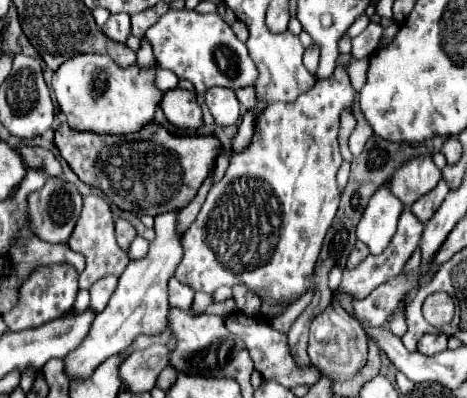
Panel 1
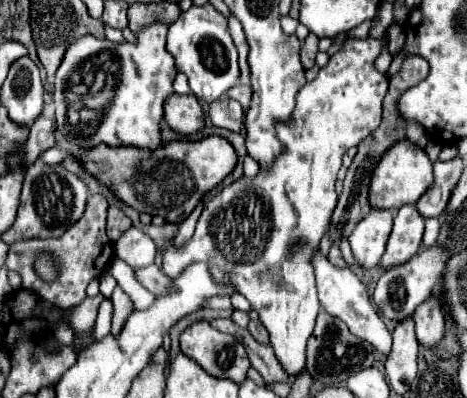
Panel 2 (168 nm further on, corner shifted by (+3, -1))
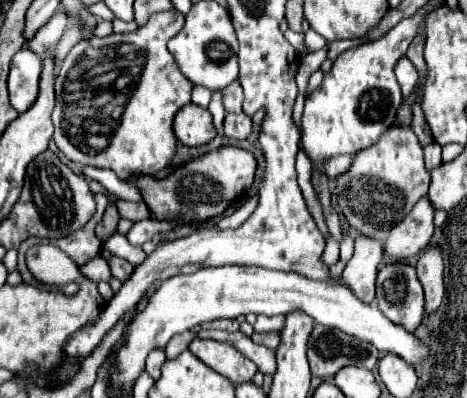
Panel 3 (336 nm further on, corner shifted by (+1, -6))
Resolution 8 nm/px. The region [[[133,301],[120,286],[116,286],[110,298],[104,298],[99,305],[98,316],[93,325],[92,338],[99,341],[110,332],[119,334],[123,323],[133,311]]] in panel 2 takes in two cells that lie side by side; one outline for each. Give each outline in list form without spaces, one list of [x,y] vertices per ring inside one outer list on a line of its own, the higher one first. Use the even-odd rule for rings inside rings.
[[[118,285],[114,288],[110,300],[112,300],[113,307],[111,333],[116,335],[119,334],[123,328],[123,323],[126,322],[127,317],[133,311],[134,303],[128,294]]]
[[[104,298],[99,305],[98,316],[93,325],[92,338],[99,341],[111,332],[112,327],[112,300]]]

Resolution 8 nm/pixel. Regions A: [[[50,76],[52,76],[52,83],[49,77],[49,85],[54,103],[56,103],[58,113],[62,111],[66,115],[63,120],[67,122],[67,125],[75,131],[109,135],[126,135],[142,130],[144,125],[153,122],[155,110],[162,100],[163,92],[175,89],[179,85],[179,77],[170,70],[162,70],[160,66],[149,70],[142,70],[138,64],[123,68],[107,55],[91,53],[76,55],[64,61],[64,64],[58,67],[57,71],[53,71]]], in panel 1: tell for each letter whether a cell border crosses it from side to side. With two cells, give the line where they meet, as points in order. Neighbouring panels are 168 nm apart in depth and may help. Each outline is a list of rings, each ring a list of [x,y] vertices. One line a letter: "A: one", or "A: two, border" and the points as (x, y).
A: two, border (155, 68), (154, 85), (162, 92)

